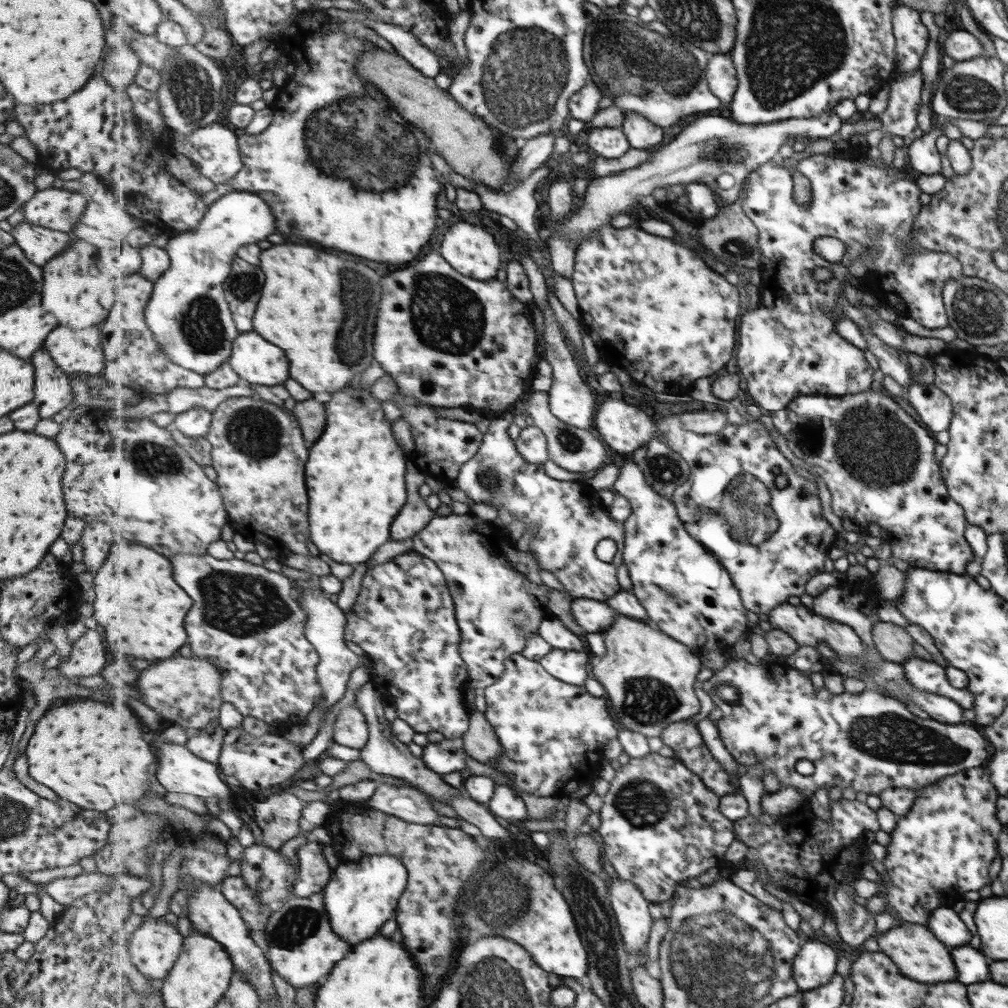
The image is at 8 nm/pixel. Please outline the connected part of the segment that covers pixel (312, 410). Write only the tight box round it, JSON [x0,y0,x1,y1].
[292,398,327,448]

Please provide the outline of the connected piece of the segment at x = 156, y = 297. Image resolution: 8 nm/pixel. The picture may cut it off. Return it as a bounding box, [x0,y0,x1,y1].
[145,190,277,376]

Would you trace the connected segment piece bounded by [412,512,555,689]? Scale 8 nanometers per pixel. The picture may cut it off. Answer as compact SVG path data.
M467 512L463 515L450 513L447 516L434 515L421 532L413 538L414 552L438 564L450 585L450 591L457 604L459 628L462 632L461 653L469 667L471 688L489 688L498 682L506 671L506 660L515 653L522 653L531 635L539 635L541 624L555 616L549 608L549 591L539 576L539 558L530 548L526 553L519 550L517 541L507 535L506 529L495 526Z

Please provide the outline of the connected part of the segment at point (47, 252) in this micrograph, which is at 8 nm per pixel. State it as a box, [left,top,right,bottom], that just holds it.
[9,220,69,266]

